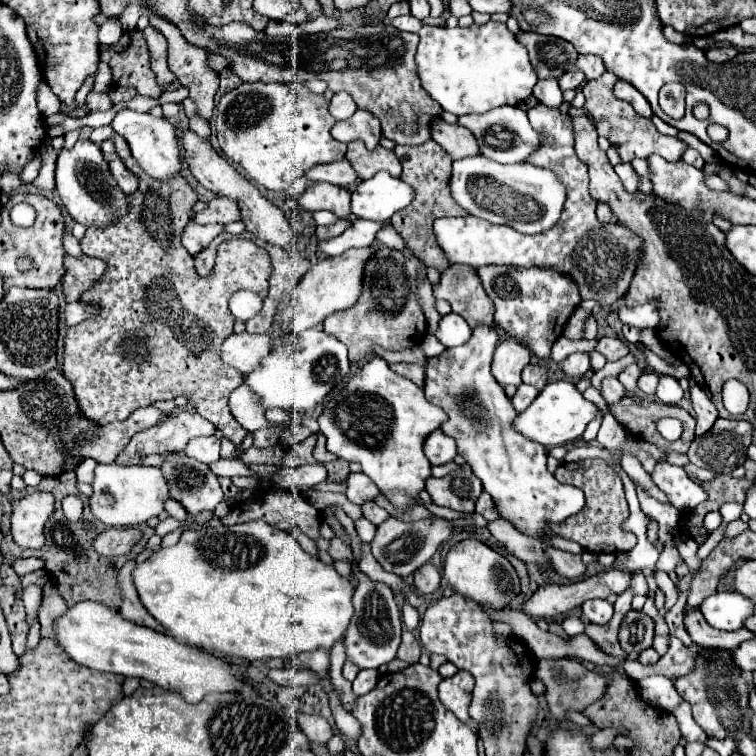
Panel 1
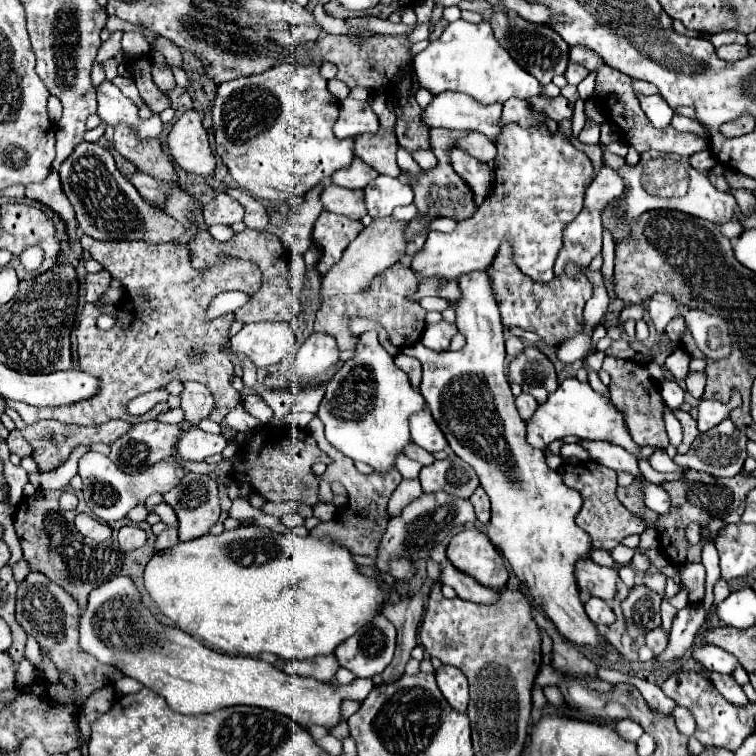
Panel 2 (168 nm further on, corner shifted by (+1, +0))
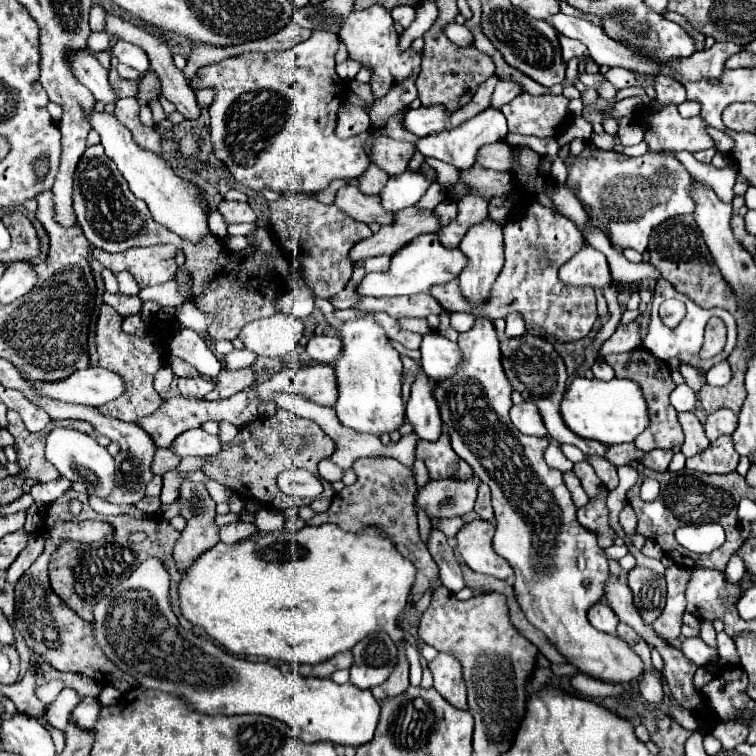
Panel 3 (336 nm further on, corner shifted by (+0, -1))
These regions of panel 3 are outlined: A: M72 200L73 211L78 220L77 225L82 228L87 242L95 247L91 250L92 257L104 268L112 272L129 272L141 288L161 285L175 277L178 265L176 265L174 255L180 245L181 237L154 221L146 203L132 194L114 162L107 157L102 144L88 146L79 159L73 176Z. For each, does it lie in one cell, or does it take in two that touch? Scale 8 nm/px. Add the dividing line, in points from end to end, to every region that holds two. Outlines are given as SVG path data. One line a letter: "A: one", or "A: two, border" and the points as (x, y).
A: two, border (95, 247), (98, 246), (108, 252), (160, 244), (173, 245), (176, 248)

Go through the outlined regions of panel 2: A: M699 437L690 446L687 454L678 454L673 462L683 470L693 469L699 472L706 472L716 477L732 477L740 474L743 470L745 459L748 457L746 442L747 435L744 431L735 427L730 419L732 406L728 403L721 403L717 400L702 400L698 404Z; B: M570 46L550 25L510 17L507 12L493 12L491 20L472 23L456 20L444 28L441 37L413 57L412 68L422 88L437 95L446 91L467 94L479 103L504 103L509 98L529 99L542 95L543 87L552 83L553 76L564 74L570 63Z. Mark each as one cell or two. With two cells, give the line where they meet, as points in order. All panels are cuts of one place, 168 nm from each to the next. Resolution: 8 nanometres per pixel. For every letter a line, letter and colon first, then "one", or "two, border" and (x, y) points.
A: two, border (729, 419), (723, 419), (711, 429), (699, 433)
B: two, border (489, 22), (494, 37), (510, 56), (543, 85)

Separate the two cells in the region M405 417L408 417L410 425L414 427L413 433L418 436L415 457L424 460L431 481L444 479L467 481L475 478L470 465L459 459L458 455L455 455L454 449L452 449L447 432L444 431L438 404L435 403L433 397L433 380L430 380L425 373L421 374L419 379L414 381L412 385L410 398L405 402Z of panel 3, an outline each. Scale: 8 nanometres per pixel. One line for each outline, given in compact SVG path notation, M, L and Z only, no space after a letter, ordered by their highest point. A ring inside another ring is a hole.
M425 373L412 385L410 398L405 402L405 417L414 427L418 440L438 442L441 439L444 426L433 397L433 380Z
M442 432L438 442L417 441L415 457L424 460L431 481L452 480L467 481L475 478L470 465L455 455L447 432Z

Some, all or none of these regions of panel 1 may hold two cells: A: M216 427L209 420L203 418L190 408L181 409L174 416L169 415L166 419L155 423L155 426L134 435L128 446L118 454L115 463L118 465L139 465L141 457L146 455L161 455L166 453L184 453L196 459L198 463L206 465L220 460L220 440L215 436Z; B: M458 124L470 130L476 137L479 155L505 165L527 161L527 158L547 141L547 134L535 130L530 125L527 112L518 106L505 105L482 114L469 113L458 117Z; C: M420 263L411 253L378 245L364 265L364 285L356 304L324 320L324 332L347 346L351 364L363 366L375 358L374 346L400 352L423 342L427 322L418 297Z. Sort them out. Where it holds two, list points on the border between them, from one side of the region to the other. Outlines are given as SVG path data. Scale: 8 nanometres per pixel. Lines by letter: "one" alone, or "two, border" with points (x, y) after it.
A: two, border (213, 435), (194, 437), (185, 446), (184, 450)
B: one
C: one

